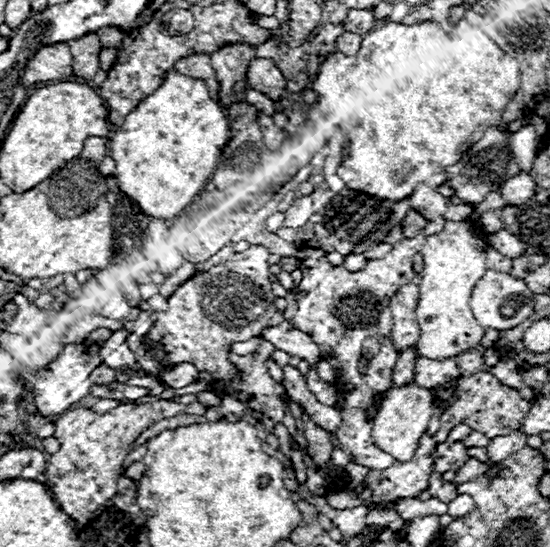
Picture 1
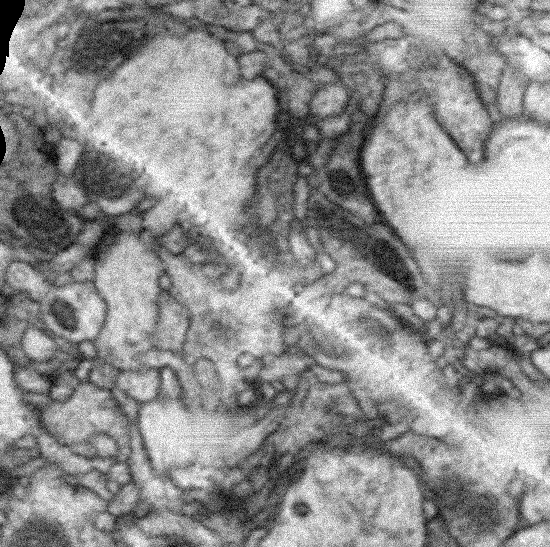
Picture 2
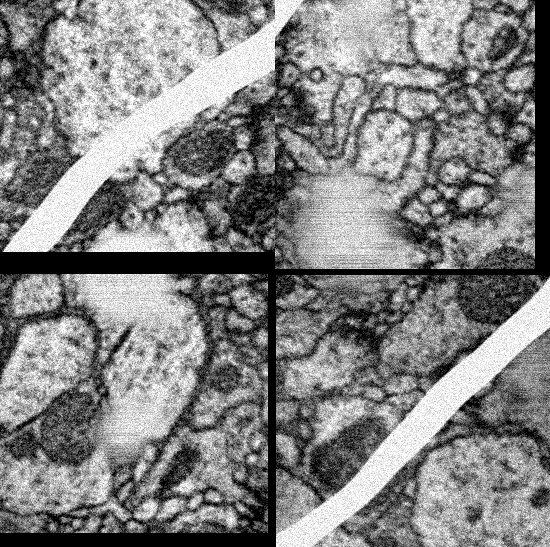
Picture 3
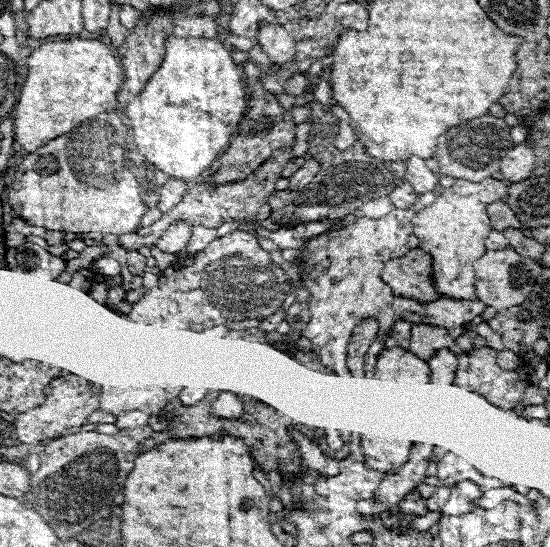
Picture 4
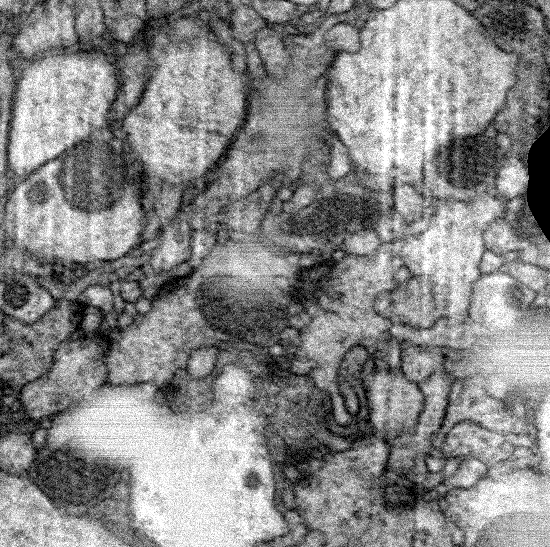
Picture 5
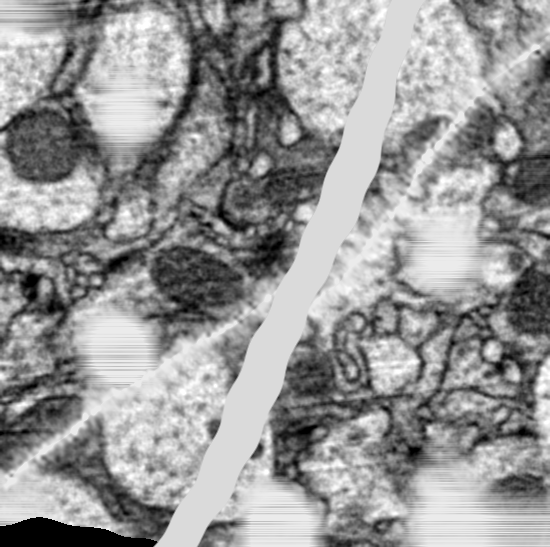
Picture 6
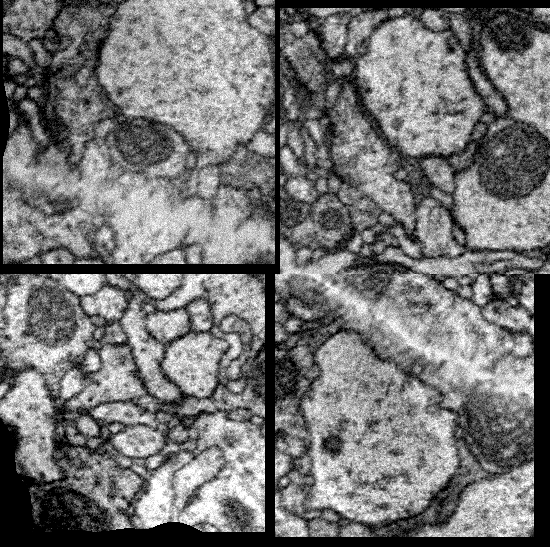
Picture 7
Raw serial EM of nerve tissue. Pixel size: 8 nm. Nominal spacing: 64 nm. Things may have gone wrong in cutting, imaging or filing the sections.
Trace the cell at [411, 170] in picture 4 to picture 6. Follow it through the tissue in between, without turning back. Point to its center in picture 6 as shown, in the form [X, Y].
[388, 182]

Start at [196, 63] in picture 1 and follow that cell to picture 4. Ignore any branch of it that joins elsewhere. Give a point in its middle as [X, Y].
[201, 27]

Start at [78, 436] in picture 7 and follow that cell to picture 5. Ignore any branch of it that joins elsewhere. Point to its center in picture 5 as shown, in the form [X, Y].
[522, 458]

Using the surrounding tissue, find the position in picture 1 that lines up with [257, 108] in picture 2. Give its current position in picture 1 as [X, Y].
[337, 86]

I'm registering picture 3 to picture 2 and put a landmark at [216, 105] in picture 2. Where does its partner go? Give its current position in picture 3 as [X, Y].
[99, 44]

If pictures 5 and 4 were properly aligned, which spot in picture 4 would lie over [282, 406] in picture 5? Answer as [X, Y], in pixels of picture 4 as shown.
[276, 429]

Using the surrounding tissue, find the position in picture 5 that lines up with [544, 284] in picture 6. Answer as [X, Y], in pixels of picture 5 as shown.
[546, 319]

